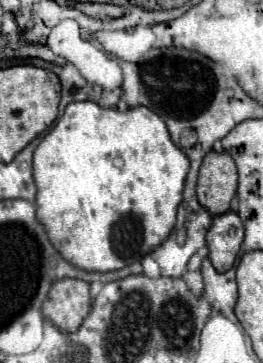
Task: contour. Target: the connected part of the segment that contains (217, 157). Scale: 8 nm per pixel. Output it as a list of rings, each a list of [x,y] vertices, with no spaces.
[[[210,151],[200,167],[198,175],[198,201],[212,215],[230,211],[230,201],[236,195],[236,165],[232,157],[222,151]]]

